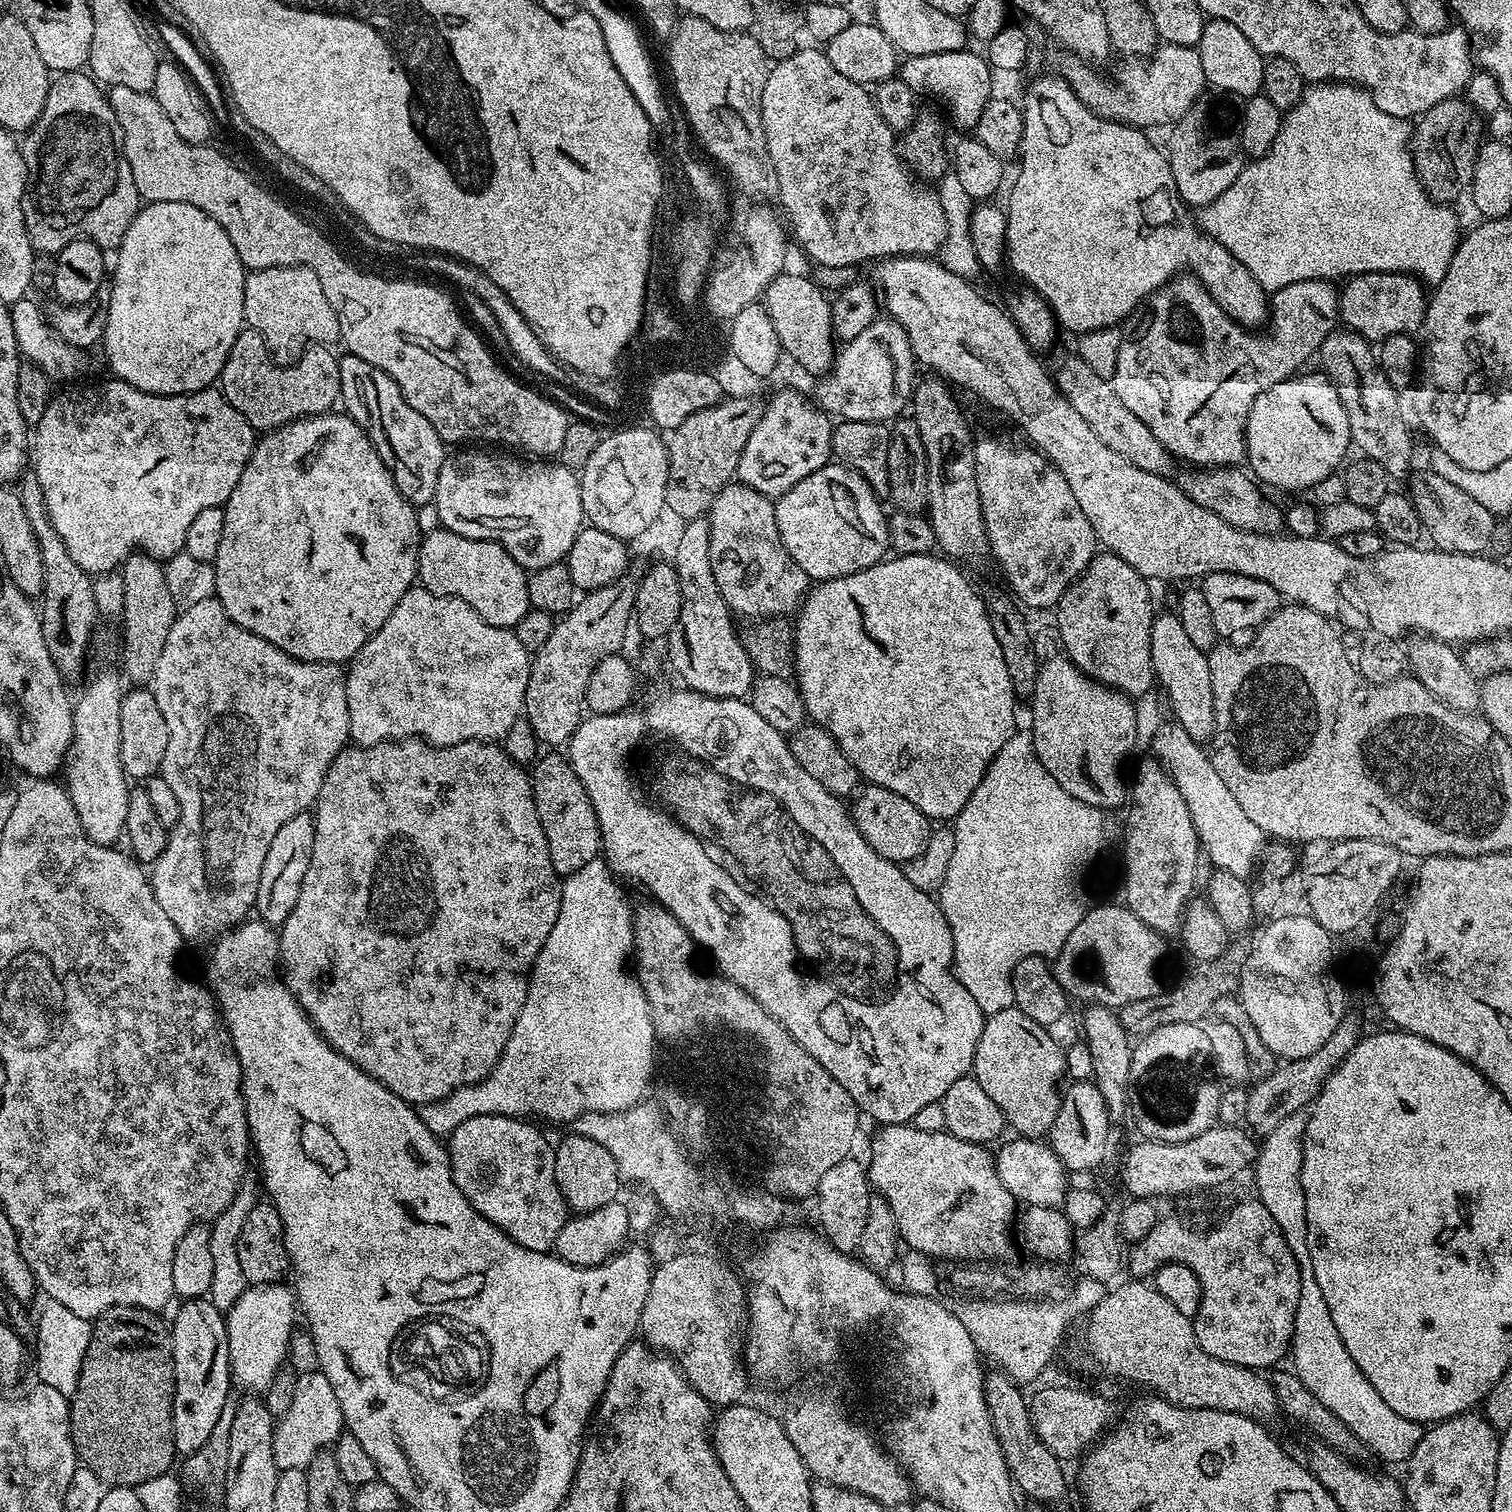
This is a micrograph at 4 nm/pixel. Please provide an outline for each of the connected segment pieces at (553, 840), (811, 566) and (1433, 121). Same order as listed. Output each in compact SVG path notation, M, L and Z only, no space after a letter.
M541 755L531 765L532 793L538 822L546 834L546 846L550 846L550 862L560 877L582 870L588 862L594 862L601 855L600 827L594 814L594 806L586 794L586 786L574 774L572 765L563 755Z
M829 462L775 501L782 546L802 566L809 581L853 576L889 555L888 516L880 504L881 497L854 469Z
M1464 98L1438 102L1438 106L1426 110L1415 121L1410 141L1414 170L1434 203L1455 205L1455 200L1469 191L1476 155L1486 136L1483 123L1480 113Z

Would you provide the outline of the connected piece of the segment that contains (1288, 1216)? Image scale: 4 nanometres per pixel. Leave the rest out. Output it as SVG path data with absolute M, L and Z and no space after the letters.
M1296 1113L1283 1119L1266 1137L1263 1137L1257 1151L1252 1175L1256 1182L1256 1196L1266 1210L1273 1214L1279 1229L1286 1238L1287 1246L1299 1264L1299 1272L1311 1268L1309 1246L1306 1242L1308 1227L1306 1226L1305 1194L1301 1188L1302 1150L1304 1149L1305 1113Z

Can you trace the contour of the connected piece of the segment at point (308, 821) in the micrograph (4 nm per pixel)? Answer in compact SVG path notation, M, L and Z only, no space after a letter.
M311 811L294 814L294 818L290 818L286 826L278 830L278 834L274 834L274 842L270 842L270 850L266 850L266 862L262 862L262 878L258 878L258 894L254 909L255 915L263 924L279 926L286 922L286 918L298 902L298 894L302 894L302 878L306 878L306 866L310 866L310 854L313 850L314 816Z

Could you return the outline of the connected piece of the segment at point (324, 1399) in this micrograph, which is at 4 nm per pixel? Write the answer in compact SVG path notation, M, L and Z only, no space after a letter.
M312 1370L305 1376L301 1375L296 1381L296 1402L274 1424L274 1442L272 1445L274 1446L274 1462L277 1468L281 1472L298 1470L299 1468L307 1469L314 1456L324 1449L331 1449L343 1431L345 1431L345 1426L342 1418L342 1406L338 1406L338 1398L334 1394L334 1389L330 1387L330 1381L326 1379L326 1374Z

